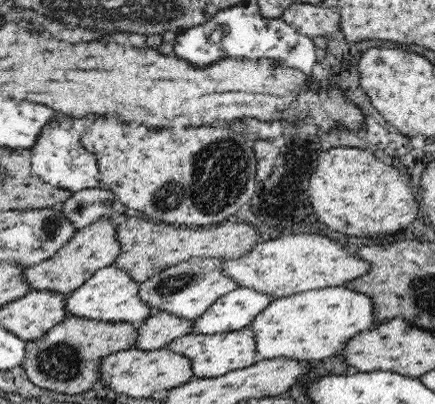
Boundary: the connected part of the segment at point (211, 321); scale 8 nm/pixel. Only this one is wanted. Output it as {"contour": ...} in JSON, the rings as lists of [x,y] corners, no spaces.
{"contour":[[[238,288],[214,301],[190,323],[190,333],[214,335],[248,328],[250,321],[274,299],[250,288]]]}

